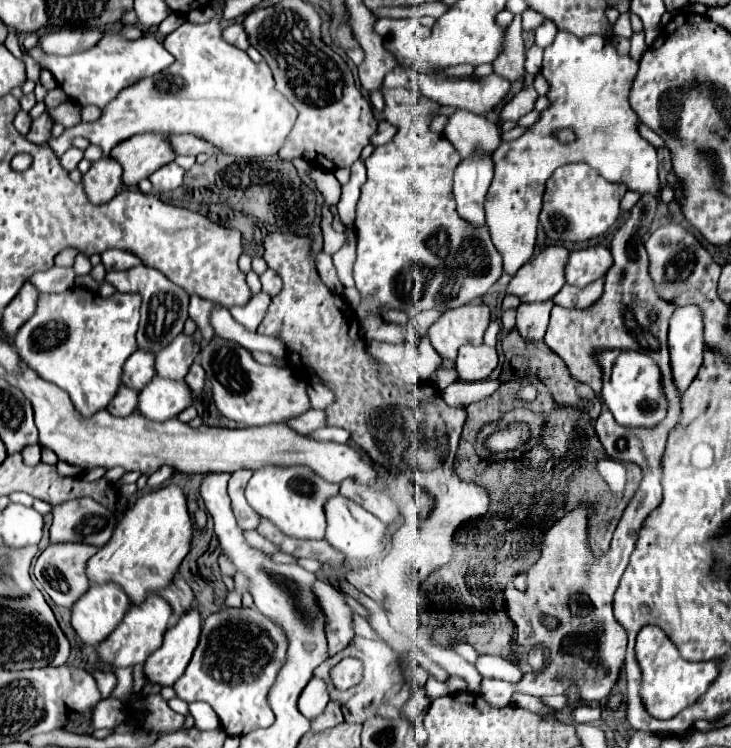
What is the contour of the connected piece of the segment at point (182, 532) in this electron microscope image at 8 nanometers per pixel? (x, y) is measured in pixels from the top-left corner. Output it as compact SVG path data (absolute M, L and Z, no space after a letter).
M170 484L170 486L158 488L158 490L144 492L124 512L124 516L122 516L118 528L114 530L114 536L110 538L110 542L106 546L102 546L98 550L98 554L88 562L88 578L92 582L98 582L98 584L104 584L106 580L114 580L114 582L122 584L122 588L126 588L126 592L130 592L132 602L142 600L142 596L146 596L146 592L158 592L160 588L170 584L170 580L178 572L180 562L190 552L192 528L194 528L194 524L192 524L192 518L188 514L186 496L184 496L180 486Z

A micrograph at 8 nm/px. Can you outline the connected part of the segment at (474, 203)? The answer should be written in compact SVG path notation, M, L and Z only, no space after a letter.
M468 158L462 160L454 172L454 198L458 216L480 228L486 224L484 220L484 196L492 182L492 160L484 158Z

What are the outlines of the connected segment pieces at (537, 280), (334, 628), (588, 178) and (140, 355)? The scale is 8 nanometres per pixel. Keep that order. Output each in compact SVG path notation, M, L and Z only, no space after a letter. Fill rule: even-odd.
M562 244L544 246L508 284L508 294L516 294L522 302L540 302L554 298L566 284L566 262L570 250Z
M318 584L318 596L322 596L322 604L326 604L326 612L330 612L330 624L326 626L326 638L330 644L330 656L344 650L352 638L354 632L354 610L348 606L346 596L330 586L330 584Z
M566 164L556 170L546 182L544 208L540 224L550 240L556 242L586 242L604 234L620 214L620 198L626 188L622 184L610 184L588 164Z
M136 350L124 364L124 372L122 372L124 380L122 380L122 384L130 384L132 388L142 390L156 374L154 360L156 360L154 352Z

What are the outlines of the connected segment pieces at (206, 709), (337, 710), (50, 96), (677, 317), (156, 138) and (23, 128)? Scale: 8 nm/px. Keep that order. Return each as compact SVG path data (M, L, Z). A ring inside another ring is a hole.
M192 702L190 704L190 714L194 716L196 728L200 728L200 730L216 730L216 728L220 728L216 712L206 702Z
M328 702L326 710L320 716L316 716L310 724L312 724L312 732L322 732L322 730L328 730L340 722L344 722L342 704L340 702Z
M57 86L53 90L48 91L44 103L47 107L54 108L68 99L65 92Z
M682 306L670 318L670 358L674 364L674 382L684 392L702 366L704 356L704 318L698 306Z
M146 132L146 134L132 136L124 140L122 144L118 144L112 156L124 168L122 182L126 186L132 186L148 178L158 168L174 162L176 152L170 144L170 134Z
M20 110L20 112L16 114L16 118L14 118L14 126L16 126L16 130L18 130L22 136L26 136L28 130L30 130L30 124L32 124L32 120L30 120L28 112Z

